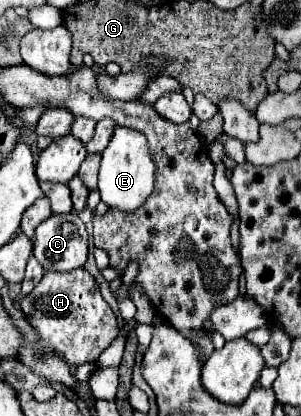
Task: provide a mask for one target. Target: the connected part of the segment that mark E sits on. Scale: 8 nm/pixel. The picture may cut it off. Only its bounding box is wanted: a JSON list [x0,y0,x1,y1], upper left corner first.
[98,126,154,214]

